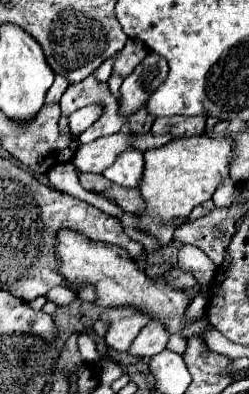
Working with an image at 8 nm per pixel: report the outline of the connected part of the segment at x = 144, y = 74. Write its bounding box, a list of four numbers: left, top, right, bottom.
[119,53,167,117]

